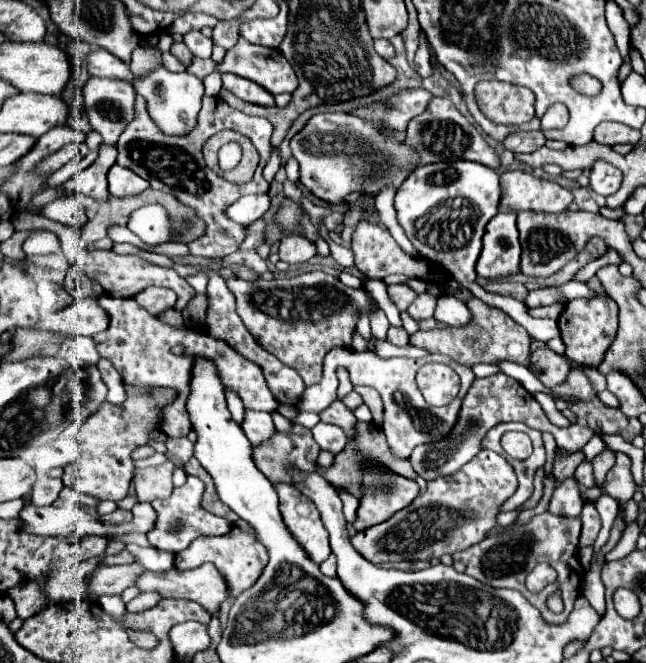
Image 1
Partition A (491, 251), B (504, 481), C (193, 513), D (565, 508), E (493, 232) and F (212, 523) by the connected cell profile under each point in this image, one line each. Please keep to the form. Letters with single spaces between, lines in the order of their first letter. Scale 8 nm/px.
A E
B
C F
D

